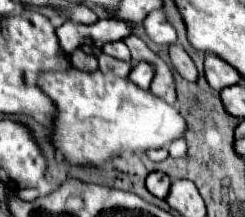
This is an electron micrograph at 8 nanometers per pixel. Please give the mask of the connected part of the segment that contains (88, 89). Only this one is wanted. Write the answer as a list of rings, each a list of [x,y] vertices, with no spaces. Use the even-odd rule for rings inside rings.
[[[78,69],[26,75],[26,79],[30,79],[30,83],[38,83],[38,87],[54,99],[58,115],[52,139],[74,165],[100,165],[108,157],[124,151],[168,147],[174,139],[180,139],[186,133],[186,121],[178,113],[176,105],[154,97],[150,91],[136,87],[128,79],[100,71],[82,73]]]

